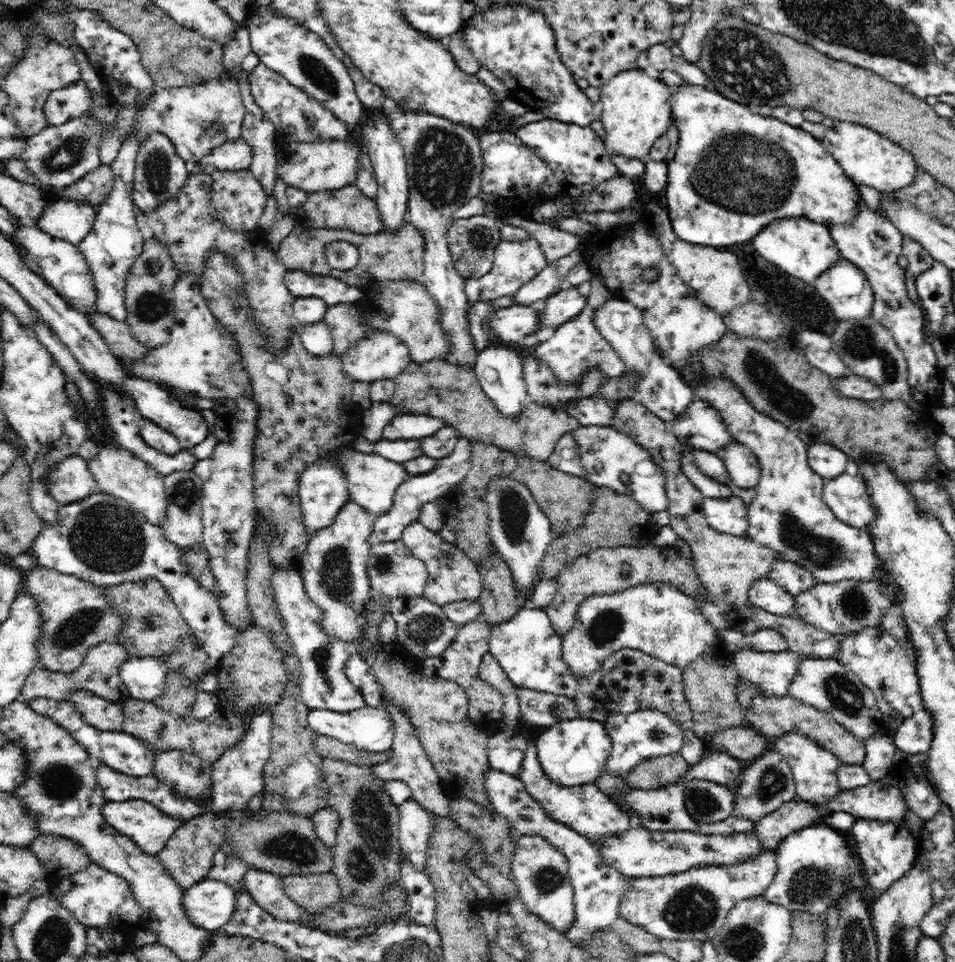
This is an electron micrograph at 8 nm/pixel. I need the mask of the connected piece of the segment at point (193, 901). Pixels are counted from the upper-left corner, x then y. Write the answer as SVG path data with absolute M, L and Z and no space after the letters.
M204 878L185 889L183 910L194 926L213 932L224 926L236 909L236 895L225 882Z

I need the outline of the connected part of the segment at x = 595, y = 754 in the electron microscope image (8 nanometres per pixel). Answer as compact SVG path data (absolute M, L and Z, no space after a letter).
M564 720L560 724L548 727L537 740L539 758L546 775L552 781L562 785L590 784L604 771L613 748L613 738L607 726L596 720Z

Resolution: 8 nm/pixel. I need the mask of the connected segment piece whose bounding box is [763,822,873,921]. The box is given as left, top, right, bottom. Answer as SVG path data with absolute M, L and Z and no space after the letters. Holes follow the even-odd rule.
M815 823L812 827L802 828L784 838L774 849L777 862L777 871L763 897L772 904L778 904L791 912L810 912L814 916L820 916L826 920L827 906L841 897L846 891L844 880L852 877L858 885L865 883L862 891L873 898L873 890L866 880L860 858L855 858L850 852L850 845L841 836L840 831L832 829L825 824ZM854 869L861 870L861 878L853 872Z

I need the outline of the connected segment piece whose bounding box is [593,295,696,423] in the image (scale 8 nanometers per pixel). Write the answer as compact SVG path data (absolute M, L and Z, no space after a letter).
M613 295L593 310L593 323L598 327L600 335L626 363L627 369L634 373L635 399L650 412L670 423L695 401L692 387L682 379L674 366L658 355L650 331L644 324L641 309L636 308L630 301Z

